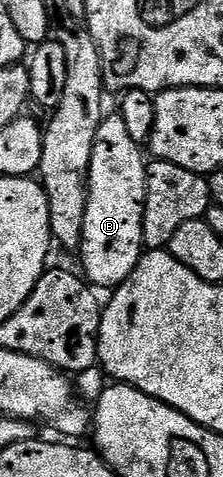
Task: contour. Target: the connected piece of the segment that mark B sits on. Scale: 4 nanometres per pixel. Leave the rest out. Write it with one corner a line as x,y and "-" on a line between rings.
106,114
99,125
99,133
95,133
95,145
91,149
87,217
83,219
83,237
79,248
80,270
94,288
120,287
127,277
131,277
146,250
143,213
148,172
146,152
142,144
127,133
121,114

